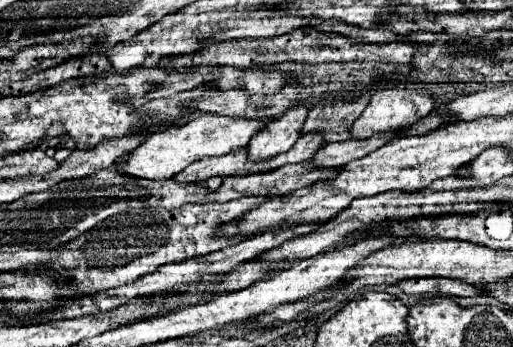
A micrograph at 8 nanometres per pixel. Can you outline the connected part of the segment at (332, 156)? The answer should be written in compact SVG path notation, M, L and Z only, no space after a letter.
M370 138L370 142L338 142L338 144L326 144L320 150L316 150L312 162L314 166L324 166L324 168L338 168L344 166L346 162L358 160L376 148L384 146L386 138Z

